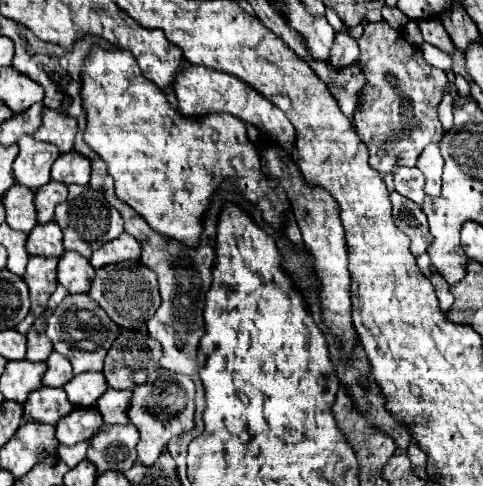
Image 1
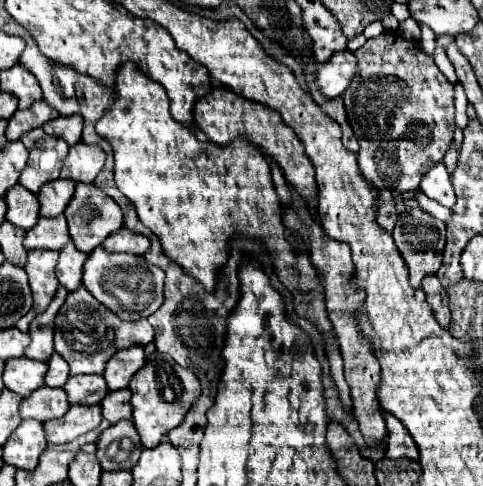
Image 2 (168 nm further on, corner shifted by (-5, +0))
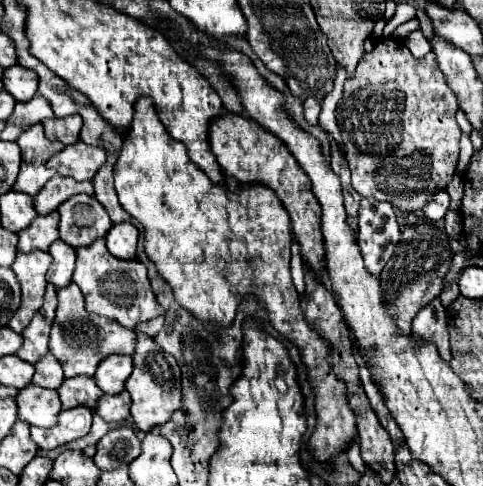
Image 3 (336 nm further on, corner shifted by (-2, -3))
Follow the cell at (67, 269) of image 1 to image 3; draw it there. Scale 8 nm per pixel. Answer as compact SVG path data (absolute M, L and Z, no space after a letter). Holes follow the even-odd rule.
M58 239L58 241L54 241L54 245L50 245L50 255L52 255L52 265L46 273L46 281L52 283L56 289L62 289L72 281L76 251L74 251L74 247L70 247Z

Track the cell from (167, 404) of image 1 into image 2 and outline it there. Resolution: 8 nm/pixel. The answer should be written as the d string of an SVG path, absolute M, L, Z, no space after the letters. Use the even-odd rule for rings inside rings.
M151 352L145 368L141 368L133 376L129 390L133 392L131 396L133 424L141 436L141 444L153 450L159 446L163 436L169 434L169 430L177 428L185 420L189 406L193 406L193 402L201 394L201 384L197 382L197 376L191 370L181 368L169 354Z

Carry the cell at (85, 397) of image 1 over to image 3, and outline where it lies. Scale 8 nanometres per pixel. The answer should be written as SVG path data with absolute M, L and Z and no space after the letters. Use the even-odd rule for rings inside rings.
M74 377L74 379L66 379L60 389L60 401L64 409L72 409L78 405L86 405L86 407L94 407L96 399L102 395L102 389L98 389L94 377Z

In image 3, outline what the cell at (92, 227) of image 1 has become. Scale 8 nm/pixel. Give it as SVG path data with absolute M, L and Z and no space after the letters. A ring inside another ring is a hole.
M74 195L68 201L64 201L58 207L60 213L60 239L66 241L72 247L82 247L82 245L90 245L92 241L96 241L98 237L104 237L106 231L110 229L112 221L108 217L108 213L104 211L104 207L98 203L96 197L92 195Z

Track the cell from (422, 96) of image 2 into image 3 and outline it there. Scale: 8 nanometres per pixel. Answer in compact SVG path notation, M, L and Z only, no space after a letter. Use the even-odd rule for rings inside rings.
M378 39L374 49L358 63L354 77L346 81L342 99L336 107L336 121L344 139L344 151L348 153L348 167L352 171L352 187L362 197L392 203L392 207L402 215L422 209L430 201L432 193L446 189L454 177L462 135L456 123L456 111L456 97L450 93L450 87L436 65L434 53L414 59L400 39Z

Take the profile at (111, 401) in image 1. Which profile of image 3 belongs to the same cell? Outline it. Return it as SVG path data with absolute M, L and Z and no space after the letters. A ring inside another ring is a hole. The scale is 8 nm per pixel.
M122 391L118 395L102 395L98 399L98 405L94 407L94 411L110 423L122 423L126 421L130 415L130 393Z

